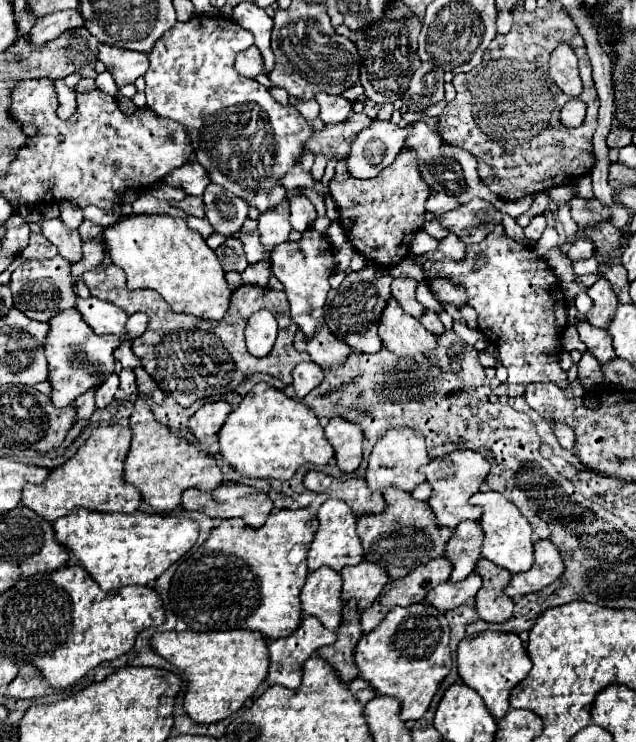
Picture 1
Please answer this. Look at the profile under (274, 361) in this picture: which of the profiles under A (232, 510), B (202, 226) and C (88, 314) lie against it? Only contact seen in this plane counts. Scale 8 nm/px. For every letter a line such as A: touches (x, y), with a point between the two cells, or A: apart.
A: apart
B: apart
C: touches (111, 302)

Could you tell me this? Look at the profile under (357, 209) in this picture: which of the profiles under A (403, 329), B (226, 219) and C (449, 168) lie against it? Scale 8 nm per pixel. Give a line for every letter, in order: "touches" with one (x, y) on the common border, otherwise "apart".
A: apart
B: apart
C: touches (419, 167)

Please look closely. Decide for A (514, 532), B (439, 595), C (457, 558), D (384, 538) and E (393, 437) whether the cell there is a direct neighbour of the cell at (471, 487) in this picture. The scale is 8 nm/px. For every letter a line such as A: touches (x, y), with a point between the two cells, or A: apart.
A: touches (474, 505)
B: apart
C: touches (466, 520)
D: touches (436, 518)
E: touches (422, 471)

